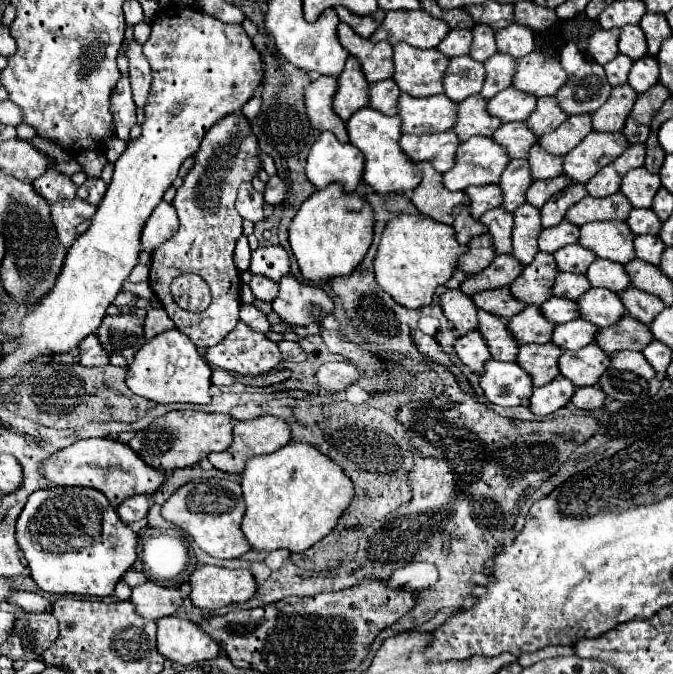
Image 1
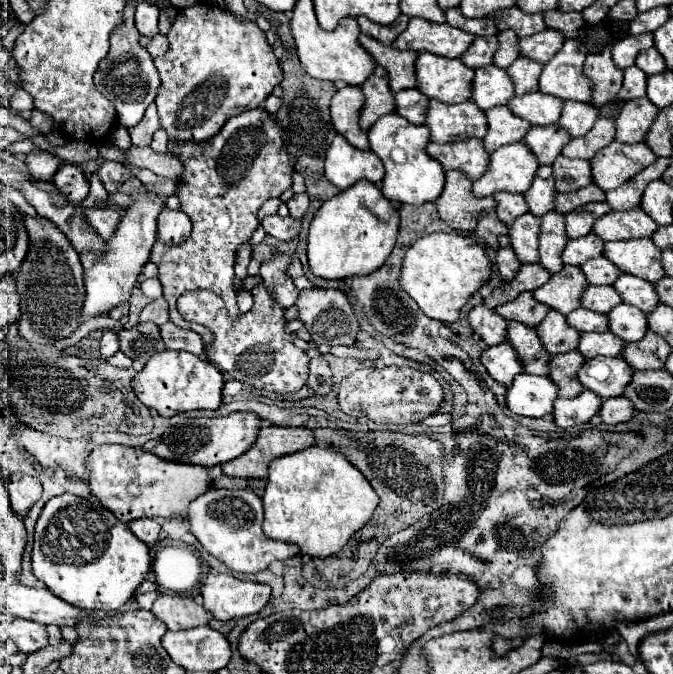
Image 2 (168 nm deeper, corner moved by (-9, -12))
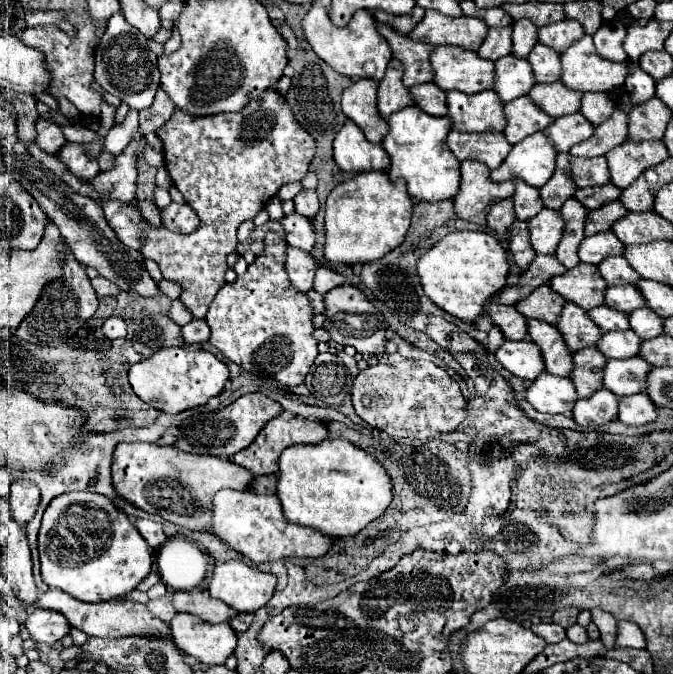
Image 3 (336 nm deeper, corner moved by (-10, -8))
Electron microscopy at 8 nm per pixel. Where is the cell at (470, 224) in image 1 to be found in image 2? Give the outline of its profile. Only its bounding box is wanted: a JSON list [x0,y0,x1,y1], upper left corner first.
[476,208,508,248]

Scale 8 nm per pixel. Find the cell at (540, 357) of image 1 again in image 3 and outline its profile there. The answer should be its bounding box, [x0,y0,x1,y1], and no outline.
[569,346,607,398]

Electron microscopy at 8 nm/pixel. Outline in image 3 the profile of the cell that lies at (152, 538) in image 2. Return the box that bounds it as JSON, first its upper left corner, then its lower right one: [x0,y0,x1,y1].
[135,518,167,548]

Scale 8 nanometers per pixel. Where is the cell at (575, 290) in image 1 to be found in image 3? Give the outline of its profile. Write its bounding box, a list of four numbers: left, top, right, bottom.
[605,284,645,314]

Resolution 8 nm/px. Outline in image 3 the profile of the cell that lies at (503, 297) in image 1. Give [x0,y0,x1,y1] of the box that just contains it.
[515,284,565,324]

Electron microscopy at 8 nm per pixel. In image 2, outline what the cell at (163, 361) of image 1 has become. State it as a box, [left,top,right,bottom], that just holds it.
[132,350,222,416]

